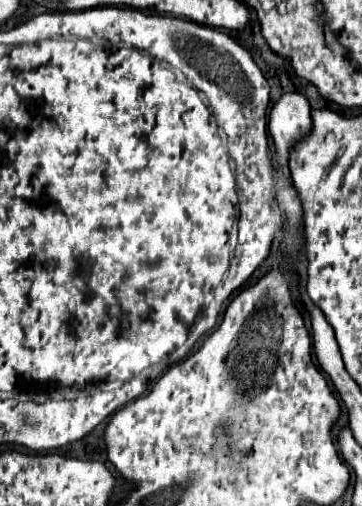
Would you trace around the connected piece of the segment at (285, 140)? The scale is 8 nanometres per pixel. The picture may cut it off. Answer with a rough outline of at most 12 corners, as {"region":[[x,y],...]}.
{"region":[[284,93],[272,107],[268,131],[286,177],[290,145],[312,127],[310,105]]}

